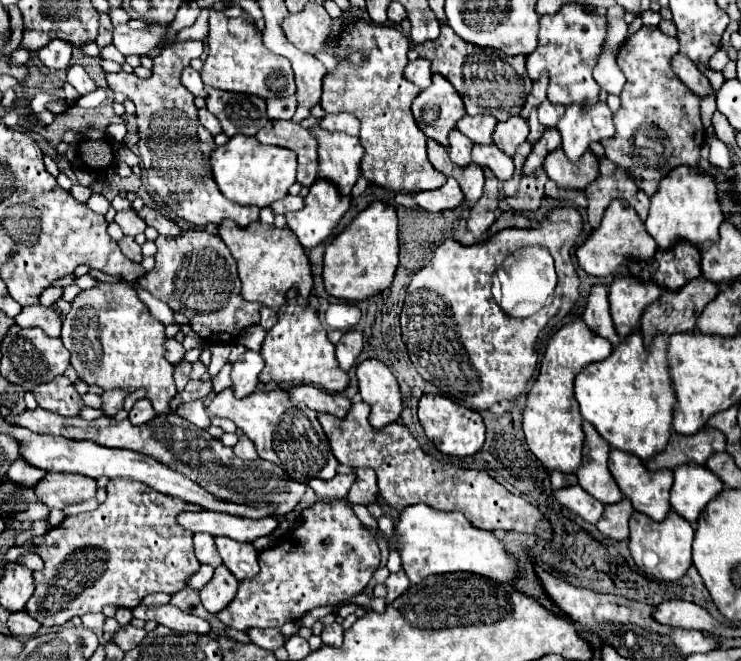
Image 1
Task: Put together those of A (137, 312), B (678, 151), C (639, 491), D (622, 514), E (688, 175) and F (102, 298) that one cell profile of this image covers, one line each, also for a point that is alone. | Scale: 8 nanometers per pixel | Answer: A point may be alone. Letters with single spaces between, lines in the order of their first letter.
A F
B
C
D
E

